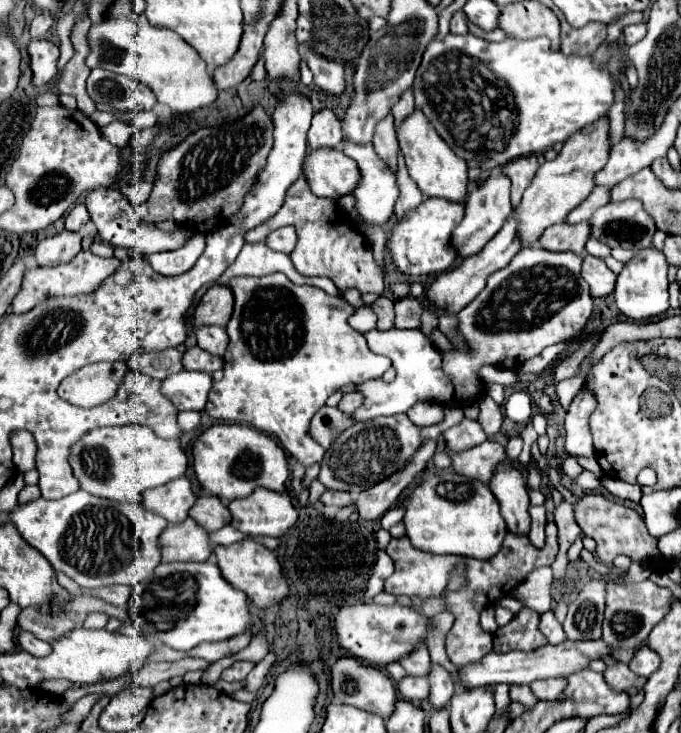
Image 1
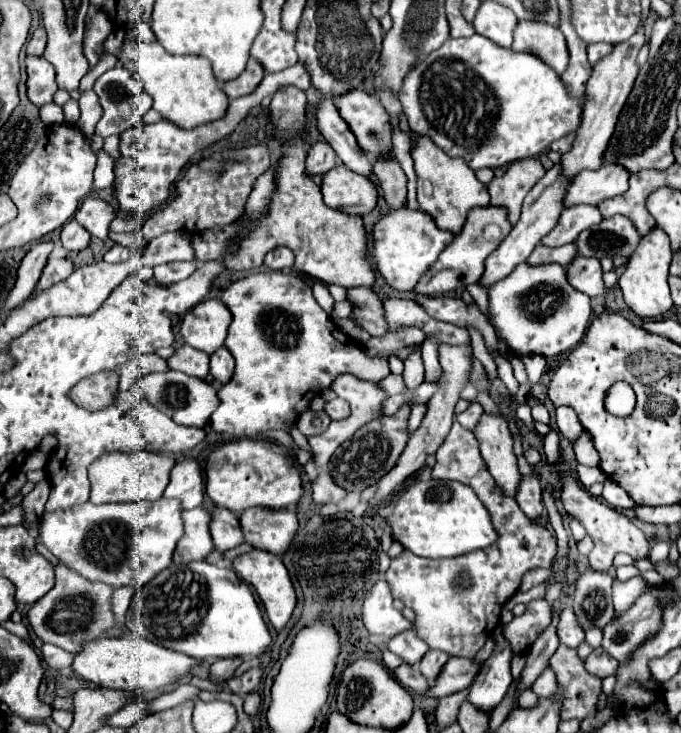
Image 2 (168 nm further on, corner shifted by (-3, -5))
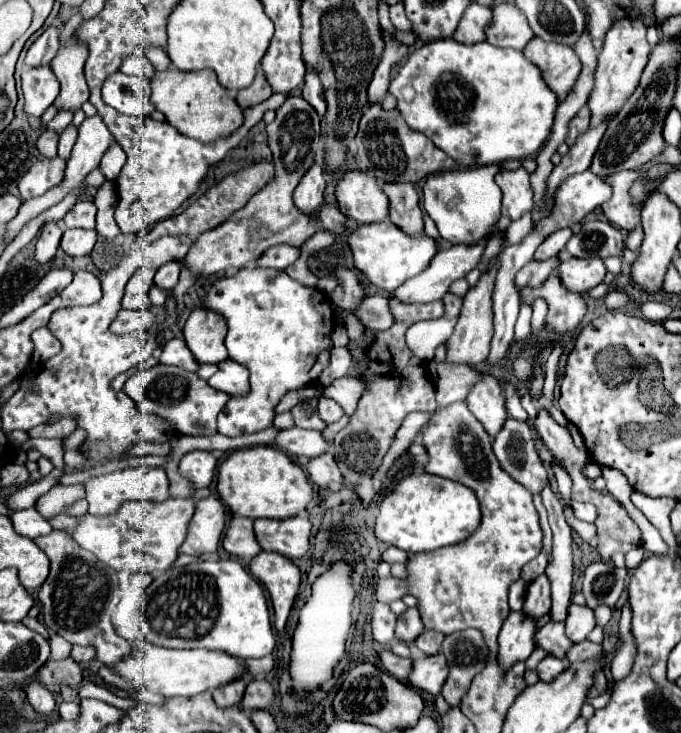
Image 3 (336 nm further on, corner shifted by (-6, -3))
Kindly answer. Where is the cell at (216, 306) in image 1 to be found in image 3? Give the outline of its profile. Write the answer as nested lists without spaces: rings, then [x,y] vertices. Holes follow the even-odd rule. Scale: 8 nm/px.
[[[193,308],[183,326],[183,338],[199,364],[219,364],[221,360],[227,358],[227,348],[223,344],[225,332],[227,332],[225,318],[217,316],[215,312],[209,312],[207,308]]]

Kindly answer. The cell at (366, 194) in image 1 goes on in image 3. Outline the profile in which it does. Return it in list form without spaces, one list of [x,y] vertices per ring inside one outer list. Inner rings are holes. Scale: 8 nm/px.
[[[305,74],[305,86],[303,86],[303,98],[317,110],[319,116],[325,116],[325,96],[323,96],[323,88],[321,82],[317,78],[317,74]]]

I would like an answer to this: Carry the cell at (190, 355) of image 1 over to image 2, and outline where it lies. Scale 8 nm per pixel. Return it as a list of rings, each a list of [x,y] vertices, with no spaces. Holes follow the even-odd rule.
[[[182,346],[178,348],[166,362],[170,366],[170,370],[178,370],[178,372],[186,372],[190,376],[196,378],[206,378],[208,376],[208,354],[202,354],[190,346]]]

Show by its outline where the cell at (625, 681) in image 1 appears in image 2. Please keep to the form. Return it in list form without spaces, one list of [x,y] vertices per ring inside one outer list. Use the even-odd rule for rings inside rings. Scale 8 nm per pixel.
[[[596,648],[592,650],[592,654],[584,660],[586,664],[586,670],[598,678],[606,678],[606,676],[612,676],[616,674],[616,668],[618,668],[618,660],[614,660],[612,656],[608,656],[602,648]]]

